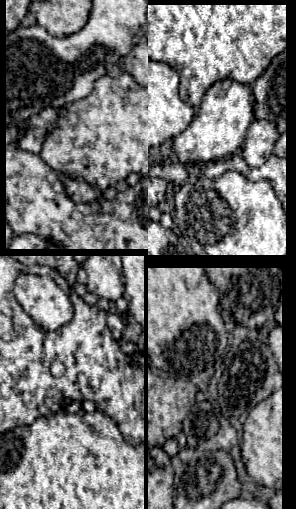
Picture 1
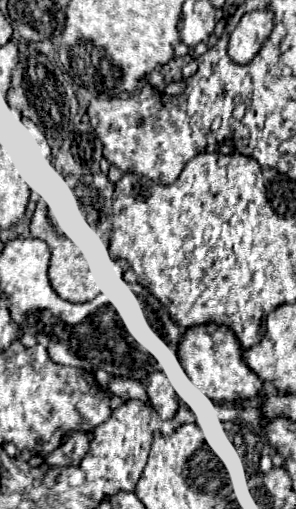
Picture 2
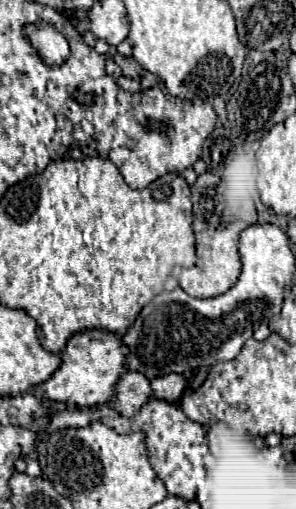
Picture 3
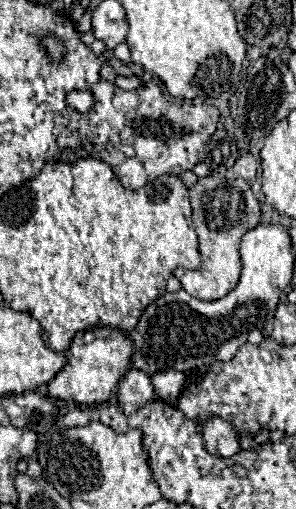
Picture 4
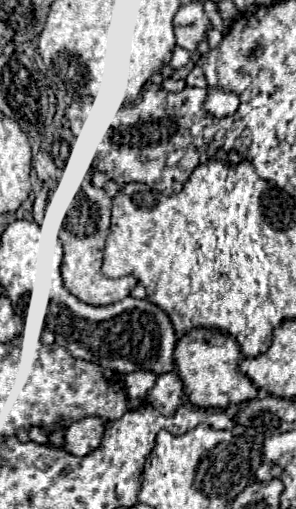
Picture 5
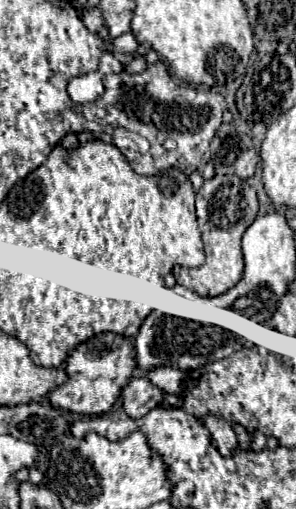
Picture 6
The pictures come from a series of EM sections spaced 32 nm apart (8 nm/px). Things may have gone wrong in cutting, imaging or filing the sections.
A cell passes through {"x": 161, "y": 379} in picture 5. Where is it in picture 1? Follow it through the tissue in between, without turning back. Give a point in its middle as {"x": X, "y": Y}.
{"x": 262, "y": 135}

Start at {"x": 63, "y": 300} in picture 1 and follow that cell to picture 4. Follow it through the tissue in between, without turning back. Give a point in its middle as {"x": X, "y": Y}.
{"x": 56, "y": 52}

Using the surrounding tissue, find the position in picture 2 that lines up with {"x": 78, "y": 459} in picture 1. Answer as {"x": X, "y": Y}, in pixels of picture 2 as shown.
{"x": 217, "y": 200}

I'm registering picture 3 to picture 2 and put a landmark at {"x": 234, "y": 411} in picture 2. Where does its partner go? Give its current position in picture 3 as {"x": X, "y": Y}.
{"x": 65, "y": 416}

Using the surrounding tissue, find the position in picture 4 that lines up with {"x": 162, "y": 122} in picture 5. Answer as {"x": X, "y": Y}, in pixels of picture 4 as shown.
{"x": 140, "y": 117}

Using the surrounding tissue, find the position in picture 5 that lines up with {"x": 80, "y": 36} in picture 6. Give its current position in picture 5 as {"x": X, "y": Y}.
{"x": 225, "y": 49}

